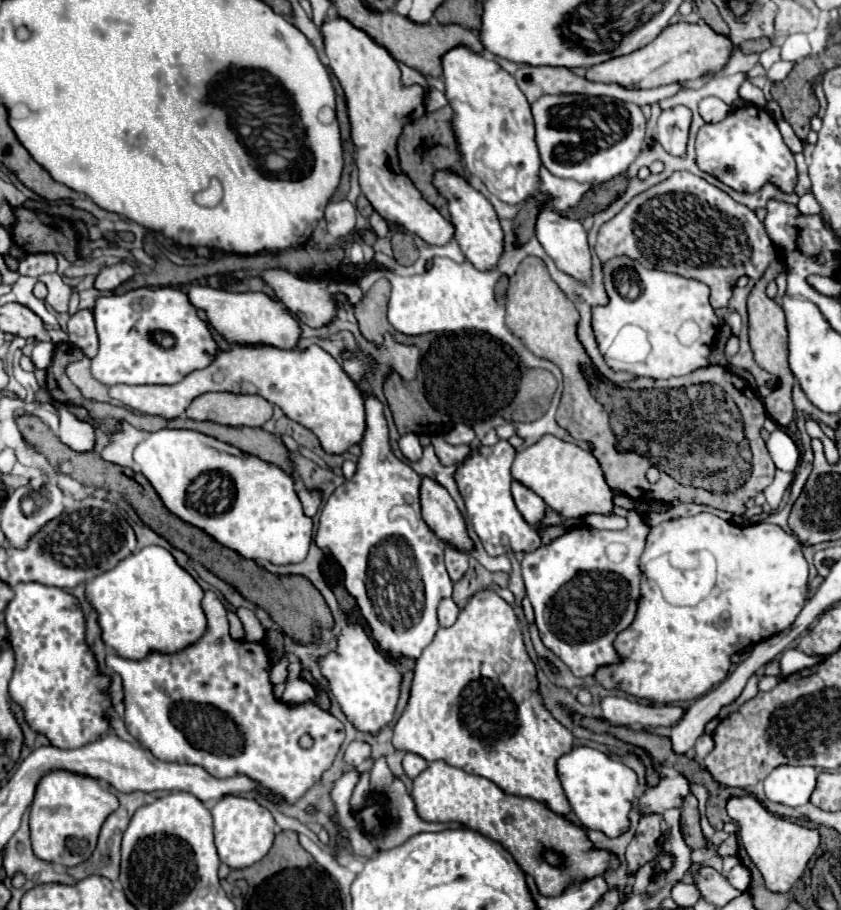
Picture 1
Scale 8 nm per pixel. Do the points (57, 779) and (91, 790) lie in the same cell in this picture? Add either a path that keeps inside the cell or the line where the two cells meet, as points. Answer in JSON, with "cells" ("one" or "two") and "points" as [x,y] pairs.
{"cells":"one","points":[[67,777]]}

